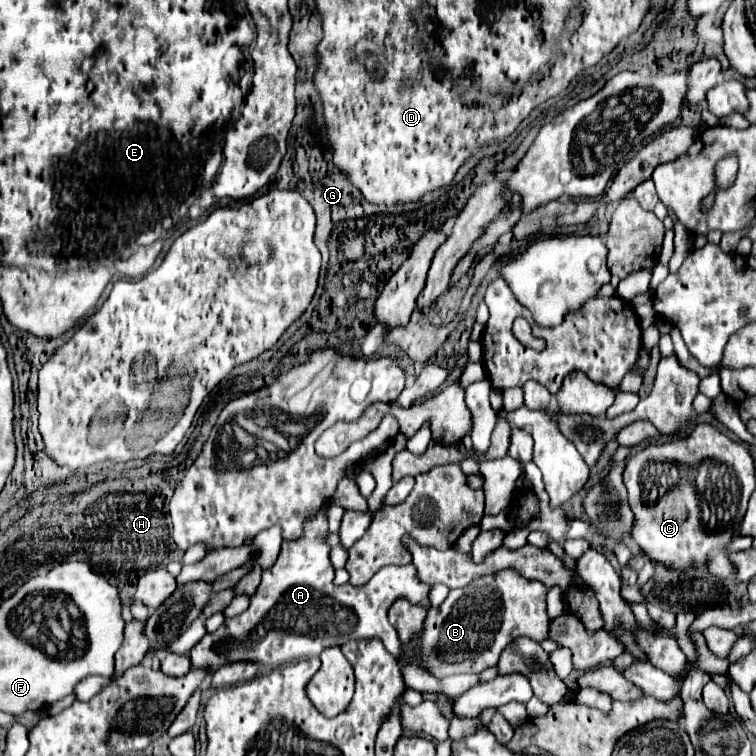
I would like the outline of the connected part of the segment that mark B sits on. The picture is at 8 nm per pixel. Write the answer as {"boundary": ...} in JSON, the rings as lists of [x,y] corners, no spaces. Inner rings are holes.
{"boundary":[[[500,571],[498,575],[486,575],[482,579],[476,579],[474,583],[470,583],[470,587],[450,591],[446,601],[438,609],[430,607],[420,637],[412,643],[402,645],[398,665],[402,667],[406,663],[414,663],[434,677],[446,677],[454,673],[482,673],[484,669],[494,667],[498,663],[498,657],[504,647],[516,637],[526,635],[542,643],[548,637],[548,625],[550,623],[546,617],[546,589],[542,587],[542,583],[528,581],[516,571]]]}

